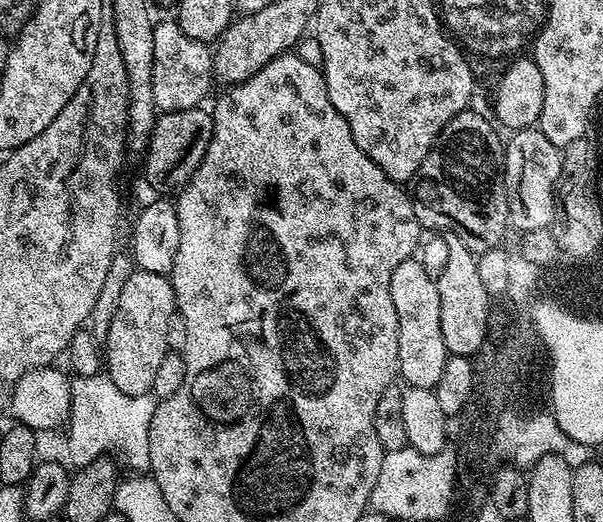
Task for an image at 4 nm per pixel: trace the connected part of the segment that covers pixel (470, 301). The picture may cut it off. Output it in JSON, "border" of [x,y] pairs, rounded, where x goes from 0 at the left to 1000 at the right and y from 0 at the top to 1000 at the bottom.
{"border":[[[753,444],[736,446],[738,508],[721,534],[728,556],[728,617],[735,617],[735,655],[746,682],[784,686],[803,655],[813,613],[814,569],[794,534],[791,490],[771,469],[771,462]]]}

